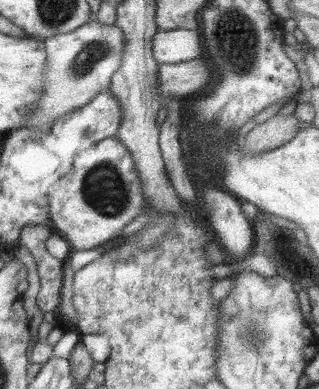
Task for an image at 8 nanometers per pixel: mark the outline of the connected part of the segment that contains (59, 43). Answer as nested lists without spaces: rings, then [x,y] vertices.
[[[92,21],[79,26],[72,32],[56,34],[45,41],[47,69],[41,101],[26,124],[20,127],[34,127],[49,131],[62,116],[72,114],[72,110],[88,105],[98,93],[109,89],[110,80],[119,69],[126,38],[118,25],[100,24]]]

